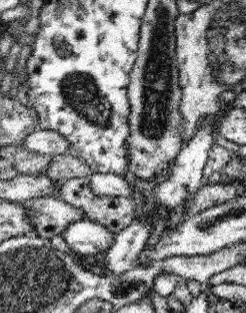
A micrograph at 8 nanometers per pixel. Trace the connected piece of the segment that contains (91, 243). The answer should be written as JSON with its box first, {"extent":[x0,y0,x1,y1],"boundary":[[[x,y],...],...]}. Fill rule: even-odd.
{"extent":[61,219,115,256],"boundary":[[[88,219],[70,223],[61,236],[76,254],[91,256],[107,250],[115,239],[114,232],[110,232],[103,224]]]}

